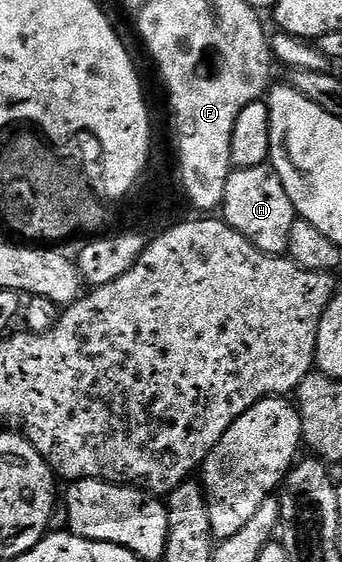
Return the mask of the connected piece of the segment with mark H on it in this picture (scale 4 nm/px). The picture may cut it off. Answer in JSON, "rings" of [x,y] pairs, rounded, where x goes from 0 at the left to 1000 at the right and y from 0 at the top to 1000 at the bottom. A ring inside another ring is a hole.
{"rings":[[[787,294],[687,301],[661,322],[643,381],[681,409],[775,452],[836,452],[865,383],[842,342],[830,342],[830,327]]]}

